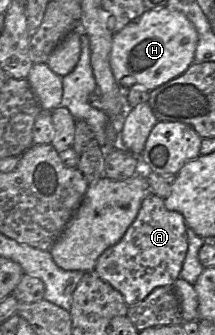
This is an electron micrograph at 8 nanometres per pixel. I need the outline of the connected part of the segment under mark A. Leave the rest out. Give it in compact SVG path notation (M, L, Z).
M149 194L123 237L98 257L94 271L122 294L129 307L133 306L155 288L172 286L179 278L188 249L186 229L181 213L168 210L163 198Z

